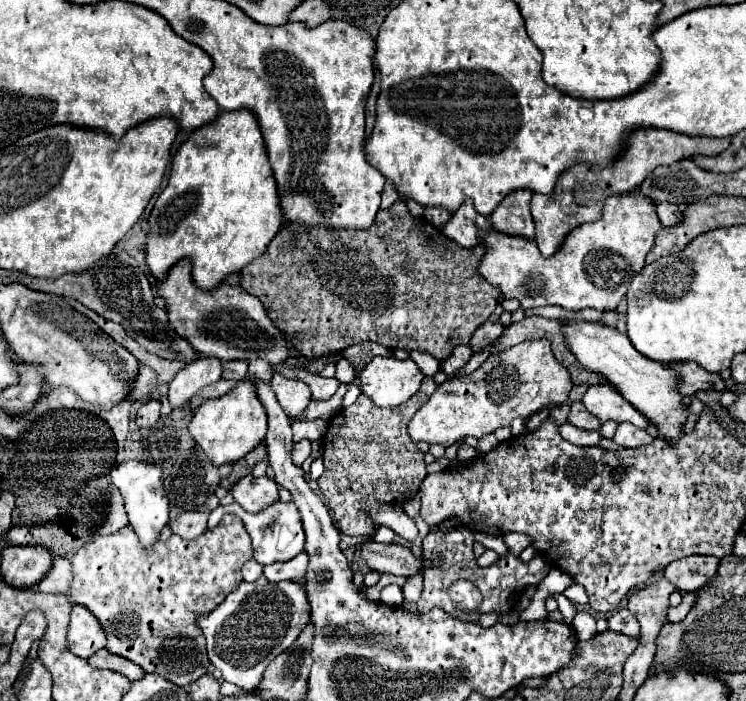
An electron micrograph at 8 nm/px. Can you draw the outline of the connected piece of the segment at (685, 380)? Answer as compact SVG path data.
M683 362L683 364L671 364L669 368L673 368L677 374L681 374L681 384L679 384L679 390L683 396L689 396L689 394L695 394L697 390L727 390L729 388L729 382L723 380L719 374L711 374L703 368L699 368L697 364L693 362Z

